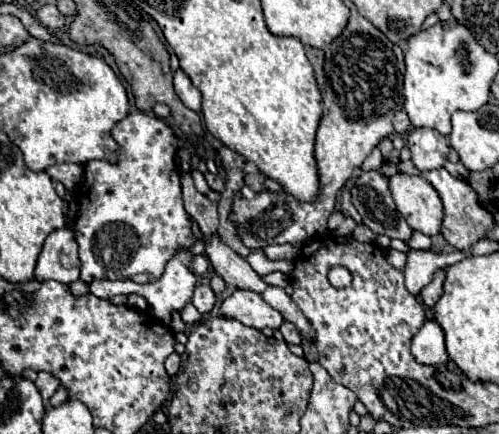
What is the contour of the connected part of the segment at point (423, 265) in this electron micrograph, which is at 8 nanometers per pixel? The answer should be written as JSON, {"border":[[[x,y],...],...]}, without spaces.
{"border":[[[409,250],[407,252],[407,264],[403,268],[405,274],[405,286],[407,290],[417,296],[427,284],[431,284],[433,276],[441,268],[449,268],[463,258],[467,258],[467,252],[454,251],[451,254],[435,254],[431,250]]]}

